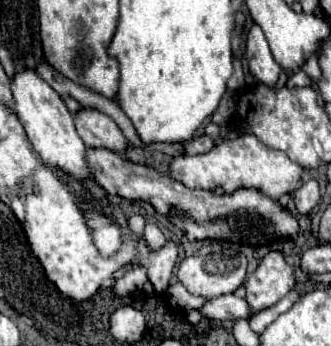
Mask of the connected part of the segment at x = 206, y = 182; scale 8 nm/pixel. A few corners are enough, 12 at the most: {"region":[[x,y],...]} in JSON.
{"region":[[256,135],[176,157],[186,187],[272,201],[300,187],[304,169]]}

